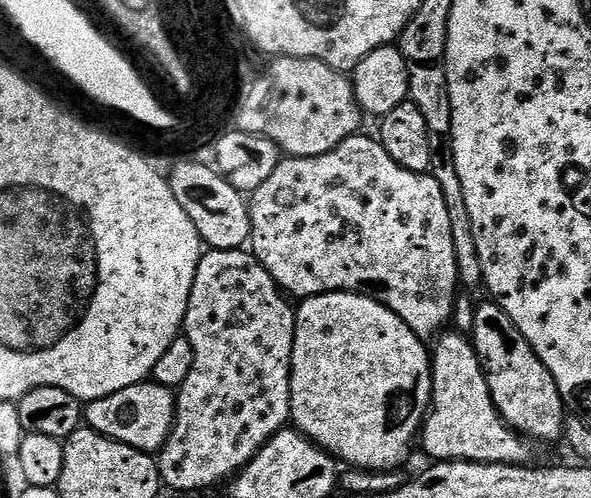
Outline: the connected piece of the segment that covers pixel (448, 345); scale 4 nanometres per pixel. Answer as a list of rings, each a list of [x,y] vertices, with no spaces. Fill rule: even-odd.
[[[445,331],[431,349],[433,400],[419,434],[419,445],[434,462],[474,461],[484,465],[528,466],[534,446],[509,428],[491,399],[477,350],[466,334]]]

